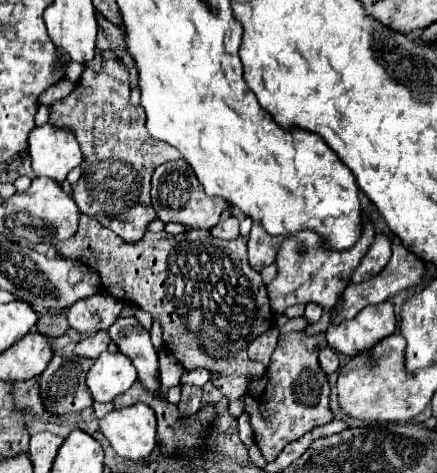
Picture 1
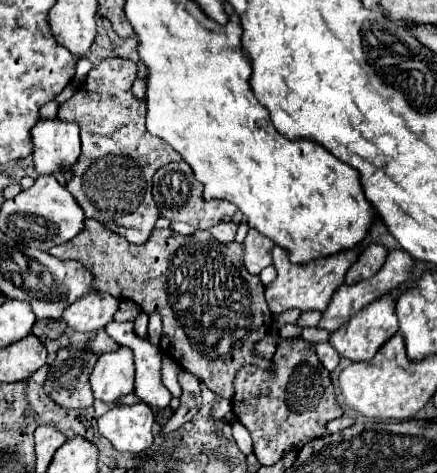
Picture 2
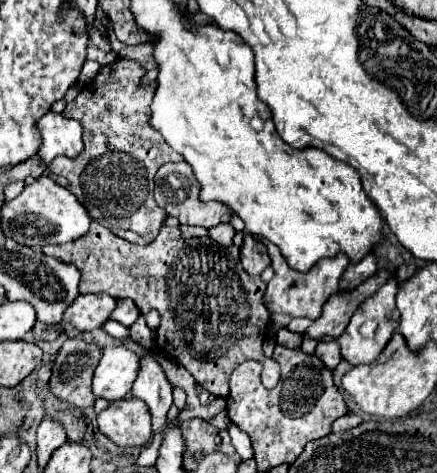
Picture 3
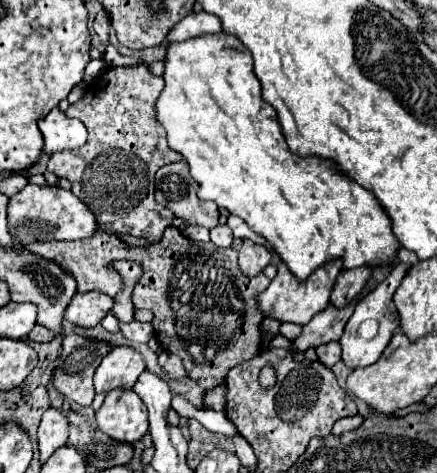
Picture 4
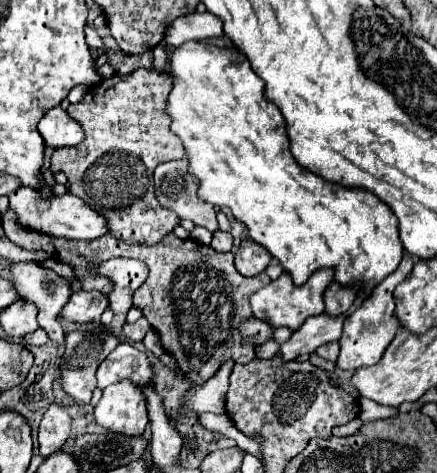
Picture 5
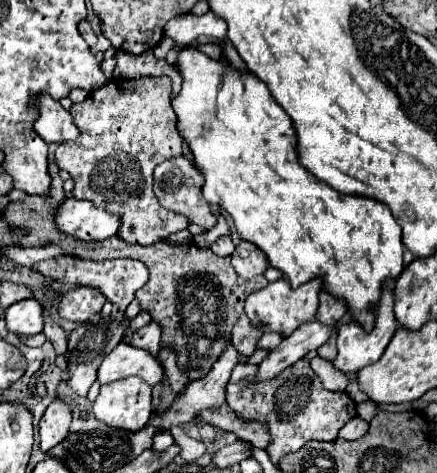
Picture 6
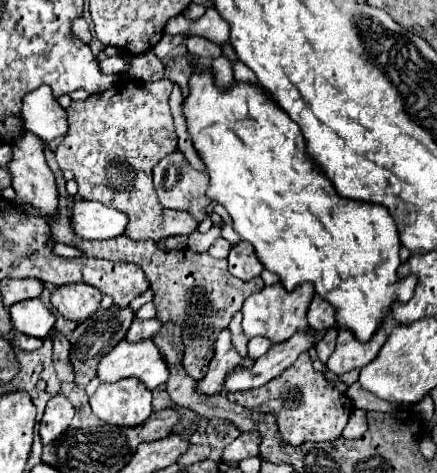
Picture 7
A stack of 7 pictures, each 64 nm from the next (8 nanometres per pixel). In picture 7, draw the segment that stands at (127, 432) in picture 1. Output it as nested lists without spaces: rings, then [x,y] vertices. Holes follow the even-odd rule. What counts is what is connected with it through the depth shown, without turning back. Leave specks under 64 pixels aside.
[[[134,376],[118,382],[102,382],[94,396],[90,396],[92,412],[112,426],[138,426],[150,414],[152,394]]]

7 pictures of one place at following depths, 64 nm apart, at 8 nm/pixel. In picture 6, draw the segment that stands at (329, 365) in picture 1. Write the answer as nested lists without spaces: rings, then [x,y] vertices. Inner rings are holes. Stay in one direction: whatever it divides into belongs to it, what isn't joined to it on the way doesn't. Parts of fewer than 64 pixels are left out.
[[[332,334],[330,340],[318,348],[318,356],[324,360],[332,360],[336,356],[336,334]]]

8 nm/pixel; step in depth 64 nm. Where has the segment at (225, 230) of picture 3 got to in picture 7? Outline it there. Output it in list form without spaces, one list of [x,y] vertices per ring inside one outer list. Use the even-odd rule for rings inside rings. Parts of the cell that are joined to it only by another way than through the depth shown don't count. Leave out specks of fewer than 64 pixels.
[[[216,238],[216,242],[208,248],[208,254],[210,256],[216,256],[216,258],[226,258],[228,252],[230,252],[230,242],[226,242],[224,238]]]

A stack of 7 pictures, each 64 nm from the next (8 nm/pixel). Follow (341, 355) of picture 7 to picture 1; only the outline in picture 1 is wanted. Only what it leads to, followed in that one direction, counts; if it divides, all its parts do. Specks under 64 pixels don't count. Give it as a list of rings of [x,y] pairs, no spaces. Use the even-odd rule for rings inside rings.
[[[386,300],[376,306],[366,306],[356,318],[340,326],[330,324],[326,330],[328,346],[346,356],[356,356],[360,352],[372,350],[382,338],[394,334],[396,314],[392,304]]]

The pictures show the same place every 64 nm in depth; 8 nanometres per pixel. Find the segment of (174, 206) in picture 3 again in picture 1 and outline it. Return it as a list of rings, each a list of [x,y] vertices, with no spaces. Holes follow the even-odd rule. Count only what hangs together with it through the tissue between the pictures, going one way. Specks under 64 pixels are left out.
[[[184,160],[166,162],[160,168],[154,170],[152,176],[152,206],[162,222],[180,222],[186,228],[214,228],[220,220],[220,214],[228,210],[228,202],[222,198],[210,198],[204,194],[204,188],[200,188],[200,182],[196,180],[196,174]]]

